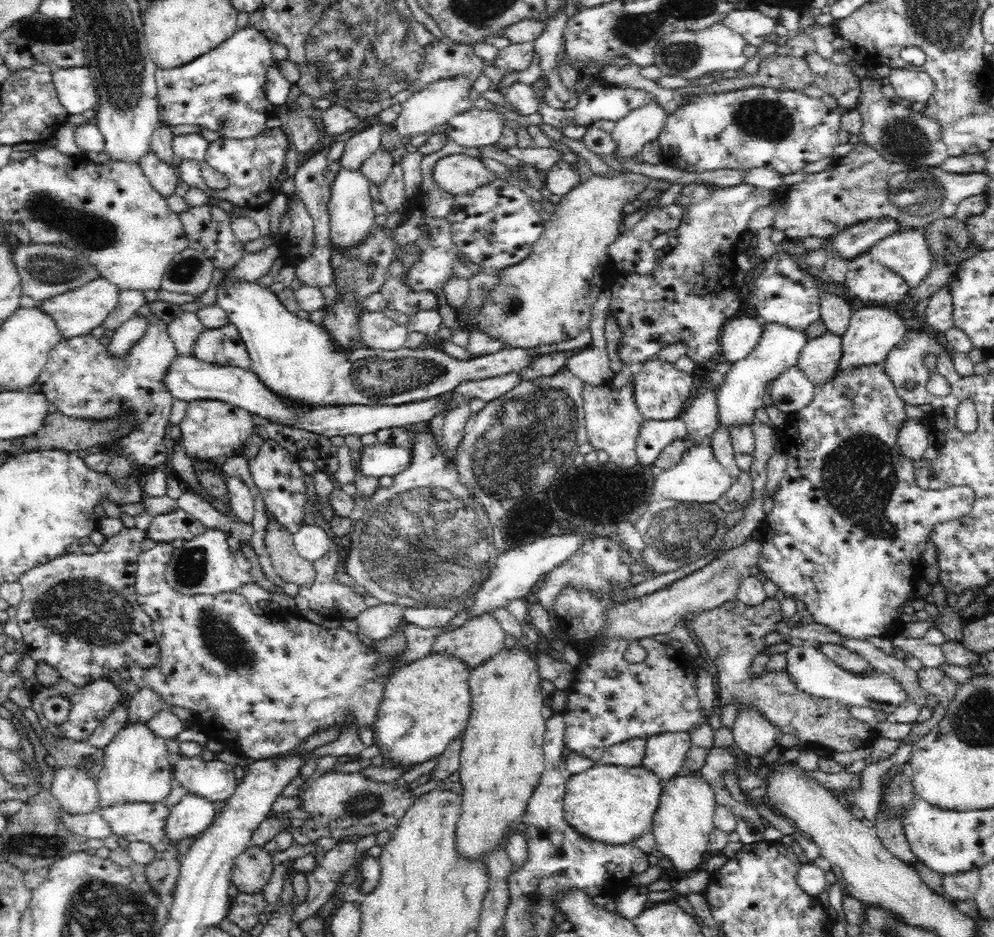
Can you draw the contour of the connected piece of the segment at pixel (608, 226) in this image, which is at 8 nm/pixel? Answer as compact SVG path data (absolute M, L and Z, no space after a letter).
M625 170L612 178L592 174L586 182L581 182L568 192L568 195L564 195L561 202L555 206L556 211L552 214L552 218L543 222L544 232L532 244L532 252L522 262L498 270L499 284L486 295L484 304L474 320L460 322L462 330L469 332L477 328L492 338L504 342L507 347L532 349L535 346L576 338L588 330L592 306L598 295L607 288L604 270L611 263L607 250L621 234L623 207L637 200L638 194L648 187L651 180L644 174Z

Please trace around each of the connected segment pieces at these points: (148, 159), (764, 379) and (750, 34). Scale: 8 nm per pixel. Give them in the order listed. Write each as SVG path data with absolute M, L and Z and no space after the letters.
M152 150L143 157L139 166L156 192L166 199L175 194L179 186L179 175L175 166L160 162Z
M763 323L763 327L764 332L754 350L745 359L732 363L730 370L723 378L724 382L717 385L716 402L720 424L707 443L712 447L715 459L732 476L733 481L741 470L735 461L736 452L730 439L730 429L739 425L752 425L756 421L756 410L767 406L762 401L764 387L774 378L778 378L784 370L797 364L799 354L810 339L805 330L794 330L776 323Z
M756 8L728 12L723 23L734 32L741 34L746 42L753 46L760 46L768 40L768 36L775 32L776 21L760 13Z

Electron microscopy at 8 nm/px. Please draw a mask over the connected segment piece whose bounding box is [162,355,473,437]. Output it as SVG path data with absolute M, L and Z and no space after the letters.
M176 356L170 364L166 376L162 378L170 395L187 403L195 400L221 400L238 408L243 408L272 423L288 428L304 429L326 437L348 436L348 434L374 434L384 428L404 428L418 422L431 422L440 412L448 412L452 407L462 403L470 404L471 396L453 392L453 401L446 405L438 397L420 400L408 404L382 404L380 406L364 406L363 404L344 404L344 406L305 406L291 398L282 398L268 390L260 382L257 374L249 368L244 370L235 366L205 363L192 356Z

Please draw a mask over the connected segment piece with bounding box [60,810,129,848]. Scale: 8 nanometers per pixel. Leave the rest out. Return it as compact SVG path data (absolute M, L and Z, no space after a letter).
M60 810L60 819L62 819L62 823L68 827L68 830L87 839L103 839L108 838L108 836L113 836L120 846L127 848L129 844L128 840L116 835L116 833L110 829L108 821L104 820L104 817L96 811L88 814L68 814Z

